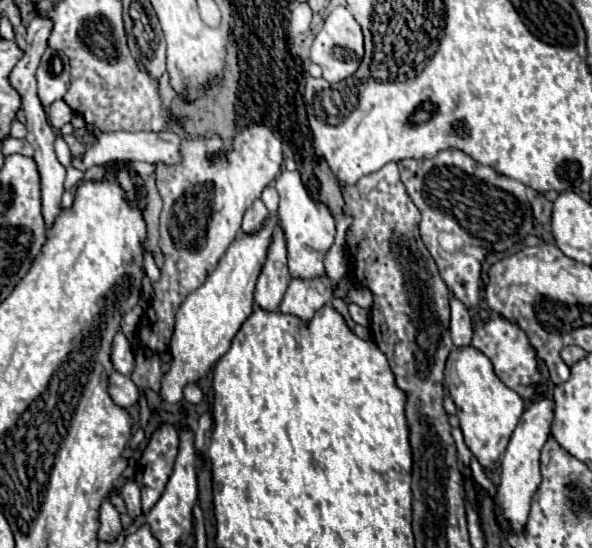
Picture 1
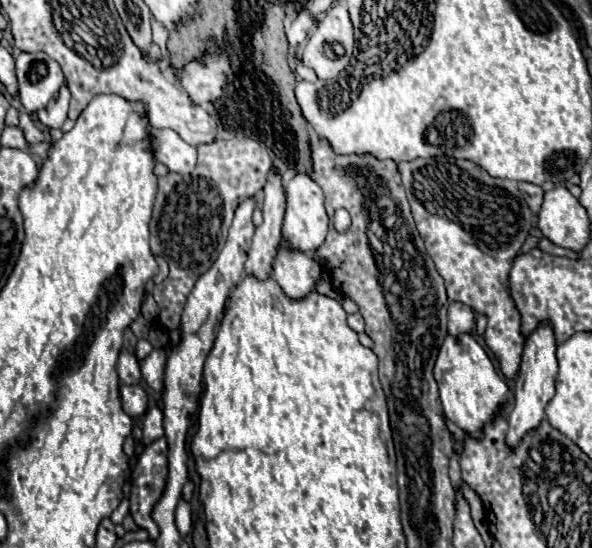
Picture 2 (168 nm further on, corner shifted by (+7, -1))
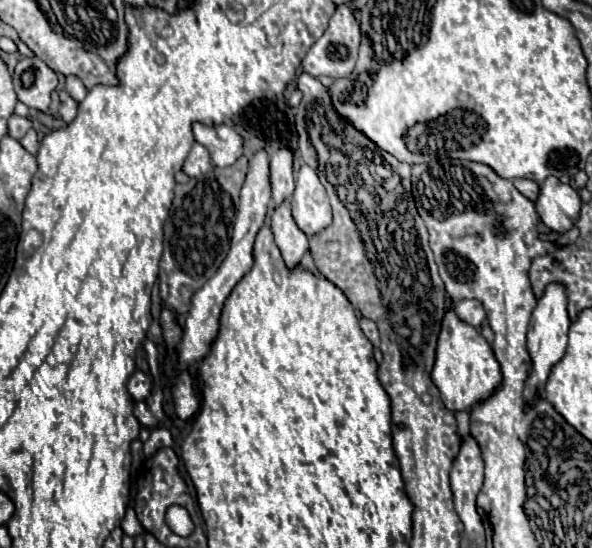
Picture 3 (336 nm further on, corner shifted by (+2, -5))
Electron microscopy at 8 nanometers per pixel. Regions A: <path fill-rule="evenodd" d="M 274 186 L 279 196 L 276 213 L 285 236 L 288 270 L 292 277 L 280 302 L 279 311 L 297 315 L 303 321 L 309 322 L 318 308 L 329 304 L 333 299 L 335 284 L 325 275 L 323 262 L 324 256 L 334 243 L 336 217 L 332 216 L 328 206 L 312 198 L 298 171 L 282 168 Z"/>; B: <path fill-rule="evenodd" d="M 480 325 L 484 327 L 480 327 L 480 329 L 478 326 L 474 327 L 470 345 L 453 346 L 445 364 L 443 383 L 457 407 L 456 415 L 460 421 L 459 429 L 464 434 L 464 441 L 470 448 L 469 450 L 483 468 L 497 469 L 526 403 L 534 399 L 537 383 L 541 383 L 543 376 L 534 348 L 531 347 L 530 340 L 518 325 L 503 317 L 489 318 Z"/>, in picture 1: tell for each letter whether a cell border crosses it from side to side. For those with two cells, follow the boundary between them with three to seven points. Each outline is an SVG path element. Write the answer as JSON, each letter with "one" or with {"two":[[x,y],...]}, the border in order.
{"A":{"two":[[324,275],[308,278],[292,278]]},"B":{"two":[[470,344],[475,346],[491,362],[495,374],[526,402]]}}

